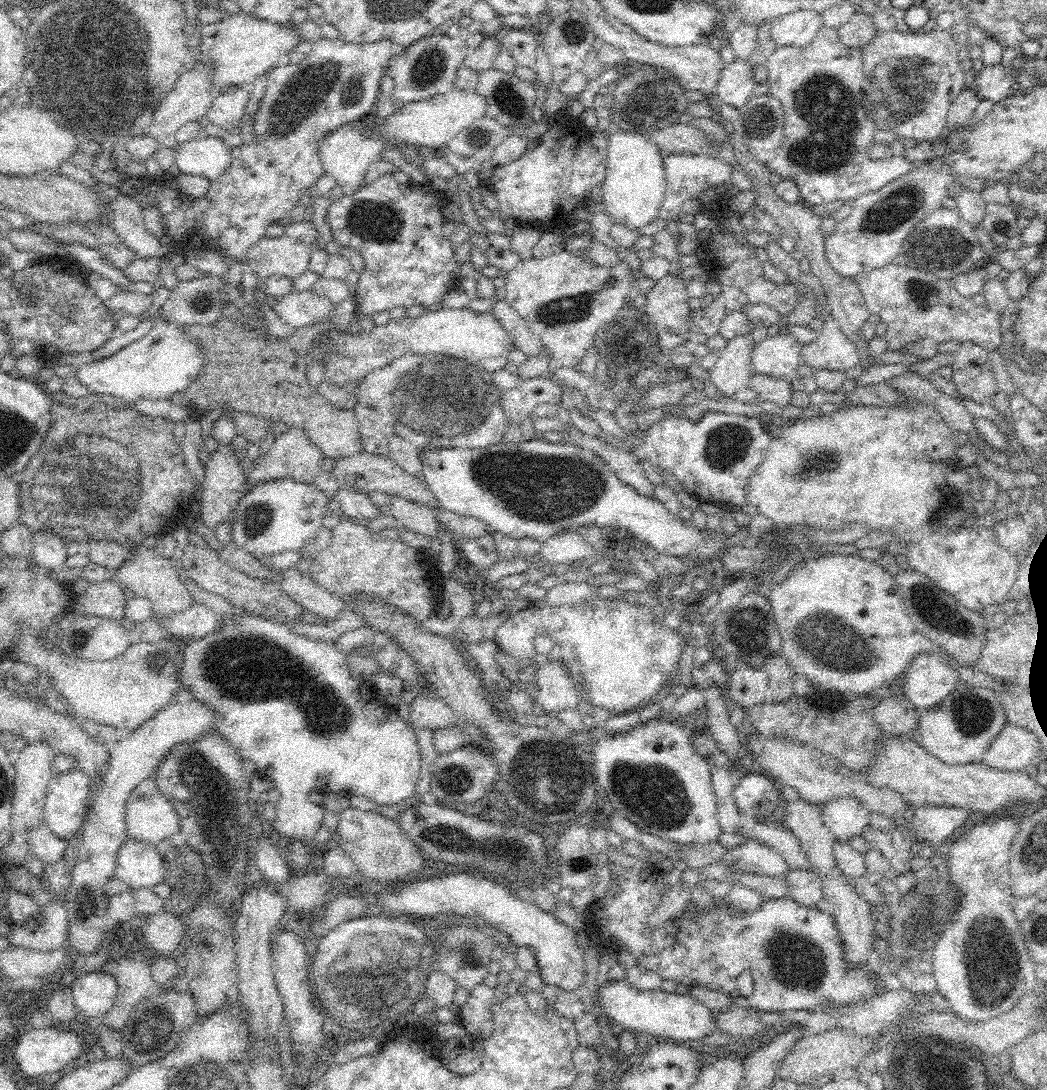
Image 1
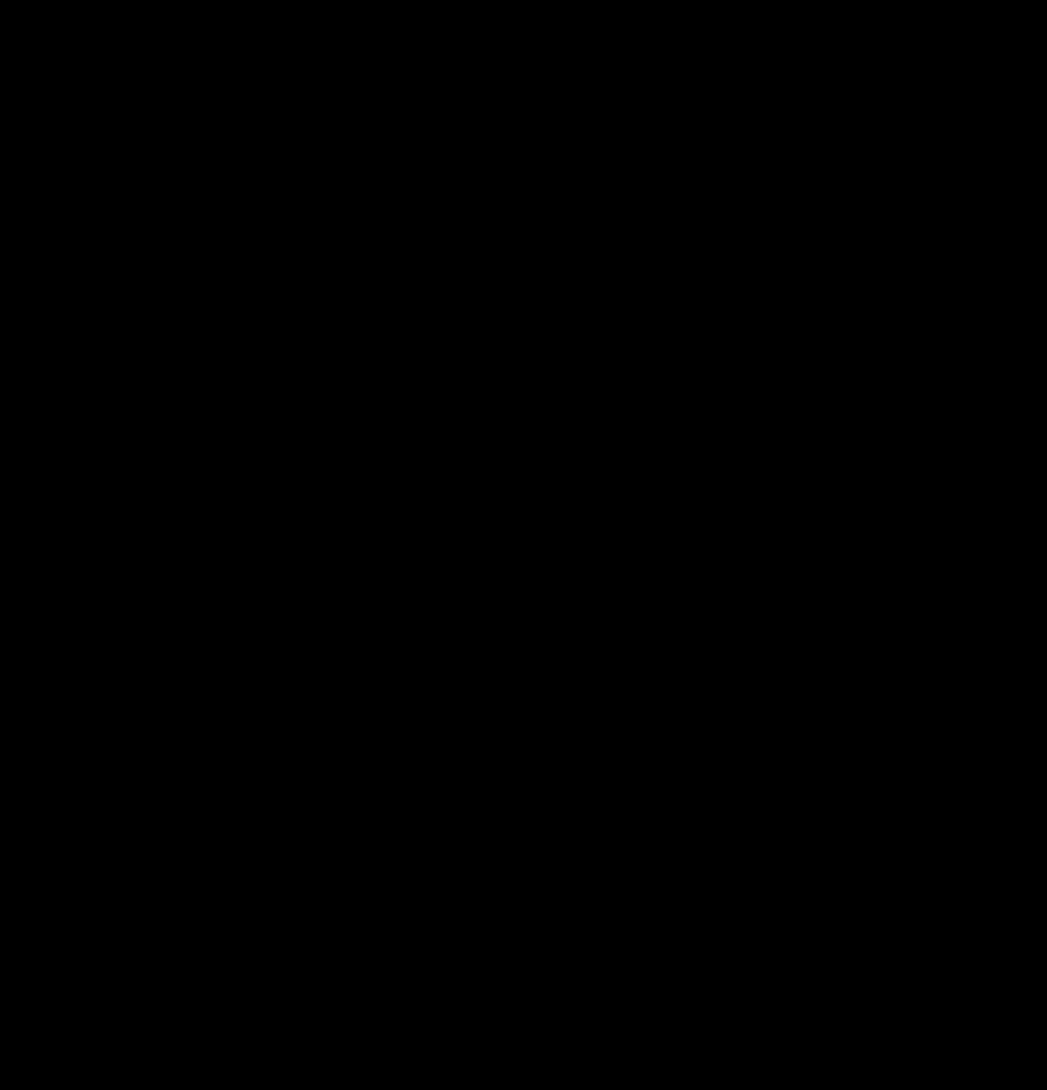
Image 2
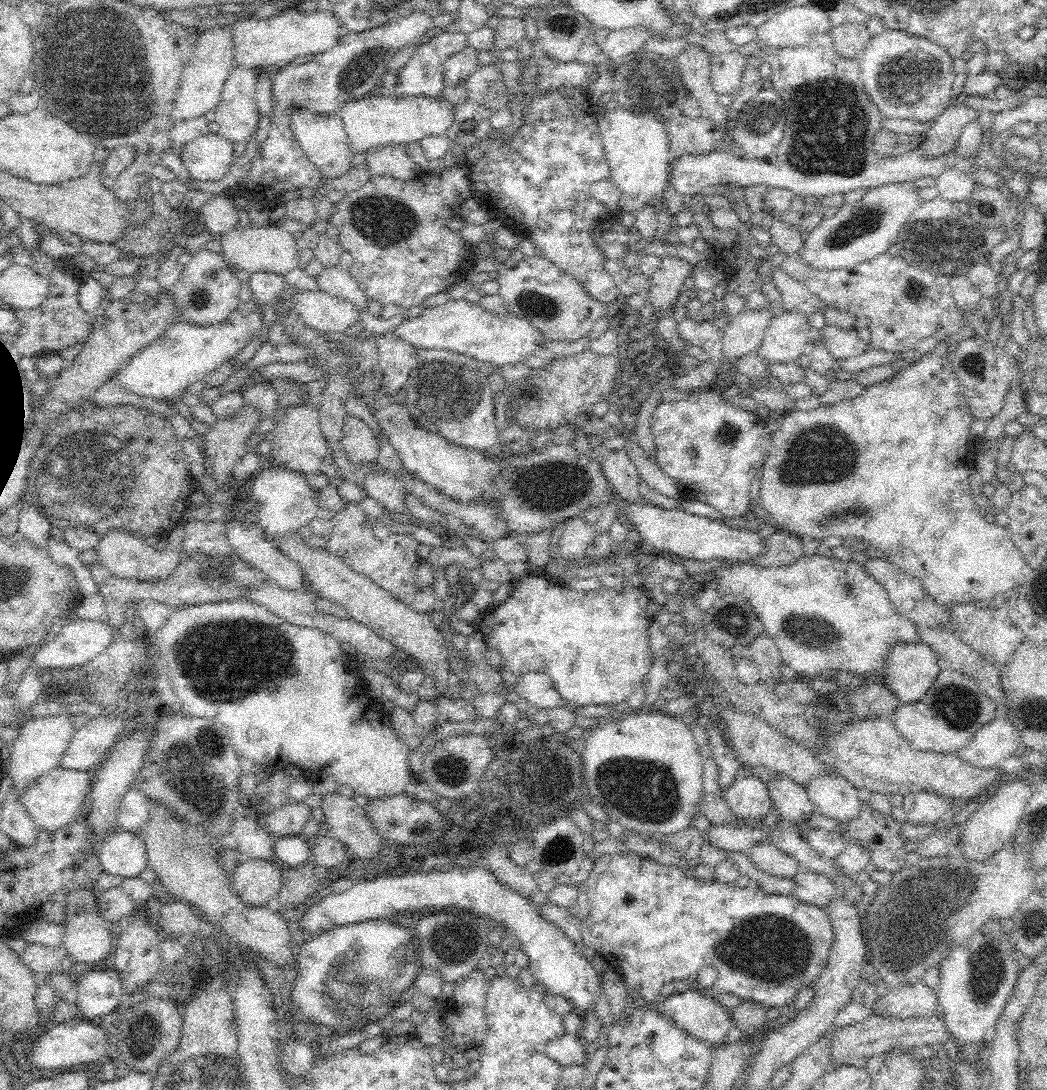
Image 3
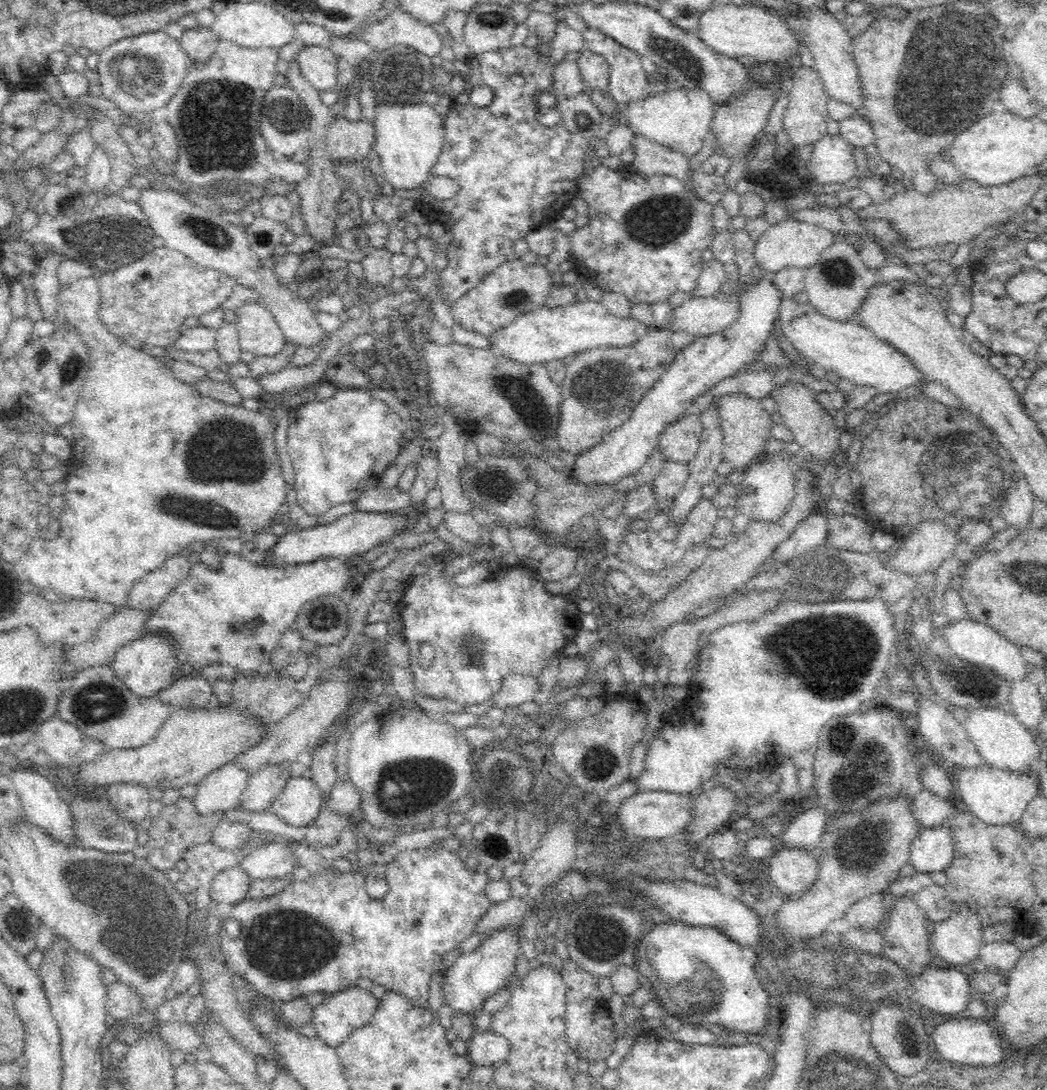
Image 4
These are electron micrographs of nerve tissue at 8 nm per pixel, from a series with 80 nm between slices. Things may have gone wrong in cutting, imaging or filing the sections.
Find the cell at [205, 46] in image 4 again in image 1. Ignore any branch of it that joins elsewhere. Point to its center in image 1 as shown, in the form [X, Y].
[860, 31]

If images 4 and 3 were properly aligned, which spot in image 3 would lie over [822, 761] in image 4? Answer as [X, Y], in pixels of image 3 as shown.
[224, 761]

